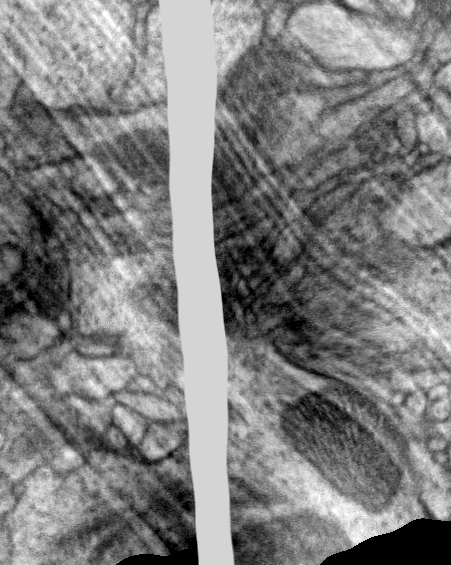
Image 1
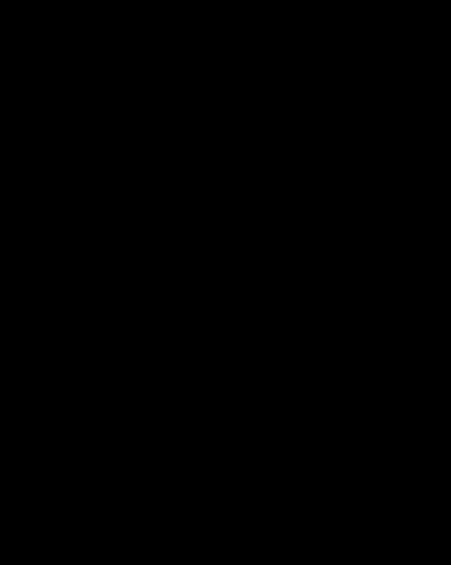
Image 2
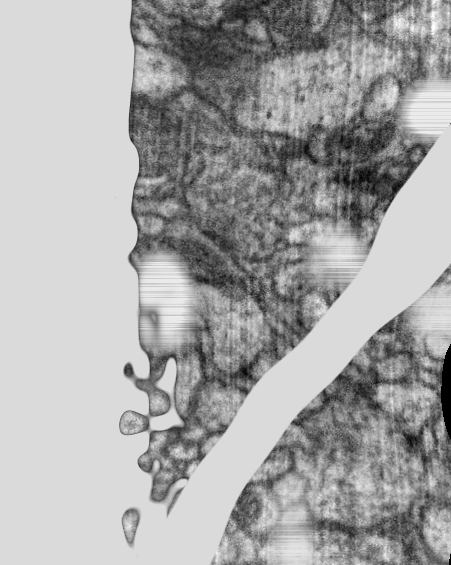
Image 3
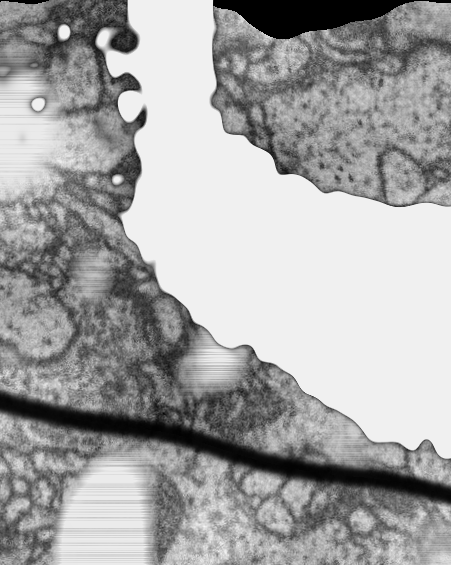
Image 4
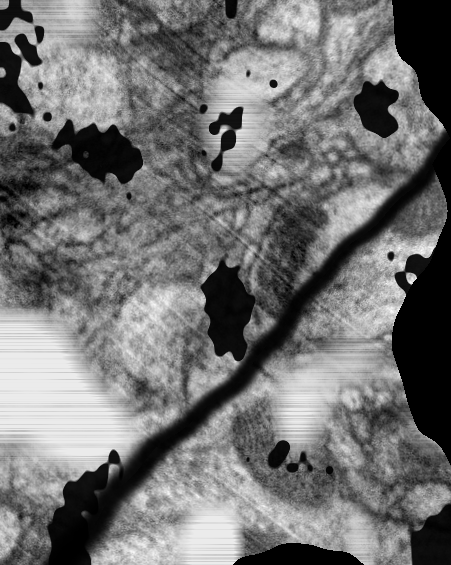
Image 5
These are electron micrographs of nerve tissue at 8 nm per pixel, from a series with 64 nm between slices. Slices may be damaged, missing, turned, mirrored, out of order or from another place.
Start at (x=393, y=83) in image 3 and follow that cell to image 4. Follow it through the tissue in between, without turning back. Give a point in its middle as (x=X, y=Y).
(x=403, y=181)

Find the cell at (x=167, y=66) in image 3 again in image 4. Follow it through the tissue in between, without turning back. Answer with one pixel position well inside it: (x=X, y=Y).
(x=80, y=143)

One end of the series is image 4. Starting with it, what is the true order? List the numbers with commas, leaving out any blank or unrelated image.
4, 1, 5, 3

